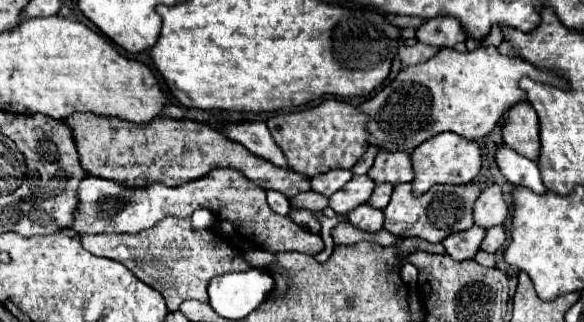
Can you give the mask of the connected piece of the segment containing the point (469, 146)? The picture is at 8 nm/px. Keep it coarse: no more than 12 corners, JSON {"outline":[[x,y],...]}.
{"outline":[[441,132],[411,152],[415,194],[467,184],[479,144]]}

